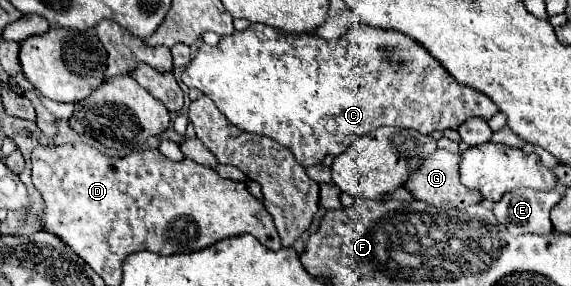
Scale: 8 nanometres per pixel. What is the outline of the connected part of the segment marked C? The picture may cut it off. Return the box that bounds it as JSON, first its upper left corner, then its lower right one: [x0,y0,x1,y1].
[181,22,499,168]

